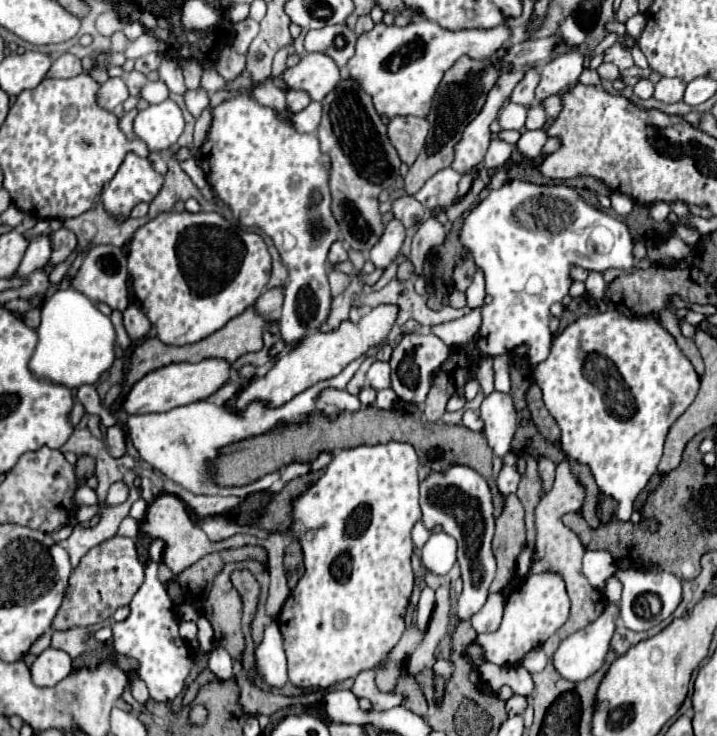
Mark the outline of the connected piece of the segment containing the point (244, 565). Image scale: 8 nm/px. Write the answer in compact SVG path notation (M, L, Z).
M245 560L245 562L237 562L237 564L227 564L227 566L217 574L217 578L215 578L215 582L213 582L213 588L211 588L211 592L209 592L207 600L205 600L203 614L205 614L205 618L211 622L211 626L213 626L213 630L215 630L215 644L221 646L221 648L225 648L225 650L229 652L229 656L231 656L233 660L237 660L237 658L241 658L241 654L243 654L245 640L243 640L243 634L241 634L241 598L237 596L237 590L233 588L233 584L231 584L231 580L229 580L229 576L231 576L233 570L249 570L249 572L257 578L257 582L259 582L259 586L261 586L261 608L257 610L255 620L253 620L253 634L261 634L261 630L263 630L269 622L273 622L275 618L265 612L267 586L269 586L269 572L267 572L265 566L261 566L261 564L255 562L255 560Z

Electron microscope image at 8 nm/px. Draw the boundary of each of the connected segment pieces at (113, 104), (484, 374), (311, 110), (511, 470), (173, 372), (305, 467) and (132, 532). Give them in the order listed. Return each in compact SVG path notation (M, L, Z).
M109 78L105 84L99 86L99 92L97 92L97 104L105 110L117 108L127 98L129 98L129 92L121 78Z
M481 356L477 362L477 380L485 394L493 392L493 358Z
M311 102L305 110L293 114L291 120L299 132L317 132L321 122L321 102Z
M509 452L505 458L503 458L503 470L497 478L497 488L503 496L509 496L511 492L517 490L517 484L519 484L519 474L515 470L515 462L517 462L517 456L513 452Z
M207 358L201 362L177 362L163 366L159 370L149 372L143 376L127 394L123 402L123 410L127 414L147 414L147 412L167 412L177 406L185 406L197 400L205 400L211 394L215 394L225 382L231 378L231 362L223 358Z
M295 462L295 464L289 464L289 466L285 466L285 468L281 468L281 480L287 484L289 480L293 480L293 478L297 478L297 476L305 476L305 474L309 474L309 464L299 464L299 462Z
M125 518L119 526L119 534L121 536L129 536L129 538L137 538L139 536L139 524L133 520L133 518Z

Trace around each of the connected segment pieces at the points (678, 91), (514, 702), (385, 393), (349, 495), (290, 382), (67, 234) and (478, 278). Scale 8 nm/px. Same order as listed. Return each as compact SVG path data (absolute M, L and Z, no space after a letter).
M661 78L657 84L655 84L655 98L663 104L673 104L673 102L679 102L683 100L683 94L685 94L685 80L681 78Z
M513 696L511 700L507 700L507 712L509 712L509 716L523 714L525 708L527 708L527 698L525 696Z
M385 388L385 390L379 390L379 392L377 392L375 406L377 406L377 408L385 408L385 410L389 410L389 408L395 406L397 400L399 400L397 394L395 394L391 388Z
M387 442L387 444L375 444L375 446L357 446L357 448L347 448L335 452L331 464L325 468L325 474L307 490L303 492L295 502L293 502L293 526L291 532L293 536L301 542L303 554L305 554L305 574L295 586L295 598L293 592L287 598L287 604L283 606L279 614L279 628L285 638L285 654L287 654L287 670L289 670L289 682L299 686L299 688L329 688L337 682L343 682L347 678L355 678L361 670L371 670L379 668L387 654L393 650L393 644L401 638L401 632L405 630L405 608L411 598L413 590L413 570L411 570L411 552L413 552L413 542L411 542L411 528L415 522L421 520L421 507L419 504L419 478L417 478L417 454L411 444L405 442Z
M377 306L367 314L367 318L363 318L357 324L347 320L337 330L331 332L309 332L309 336L301 338L301 344L297 344L297 348L281 356L265 376L261 378L255 376L245 388L241 388L241 392L233 400L235 410L243 410L253 400L263 402L269 408L279 408L281 404L287 404L293 396L301 394L305 388L311 388L315 382L337 376L351 360L365 354L371 346L381 344L391 332L395 318L397 306Z
M59 228L57 232L51 234L51 240L53 240L53 254L51 254L51 260L47 262L47 266L43 268L45 274L49 274L55 266L65 262L77 246L77 236L69 228Z
M477 270L473 276L471 286L465 292L467 296L467 308L481 308L485 304L485 280L483 280L483 272Z

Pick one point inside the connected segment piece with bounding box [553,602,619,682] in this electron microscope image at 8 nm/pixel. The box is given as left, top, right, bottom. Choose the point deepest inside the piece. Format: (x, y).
(581, 654)

